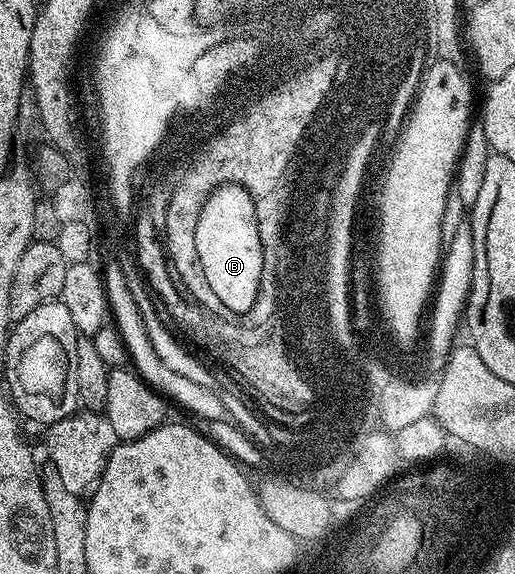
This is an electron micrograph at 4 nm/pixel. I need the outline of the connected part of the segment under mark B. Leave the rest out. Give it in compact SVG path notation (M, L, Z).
M227 183L220 185L203 204L200 218L196 225L196 254L200 254L200 263L204 268L204 275L213 293L220 298L220 302L231 314L249 313L257 302L257 292L260 290L262 243L258 219L254 215L254 200L248 189L241 184Z

